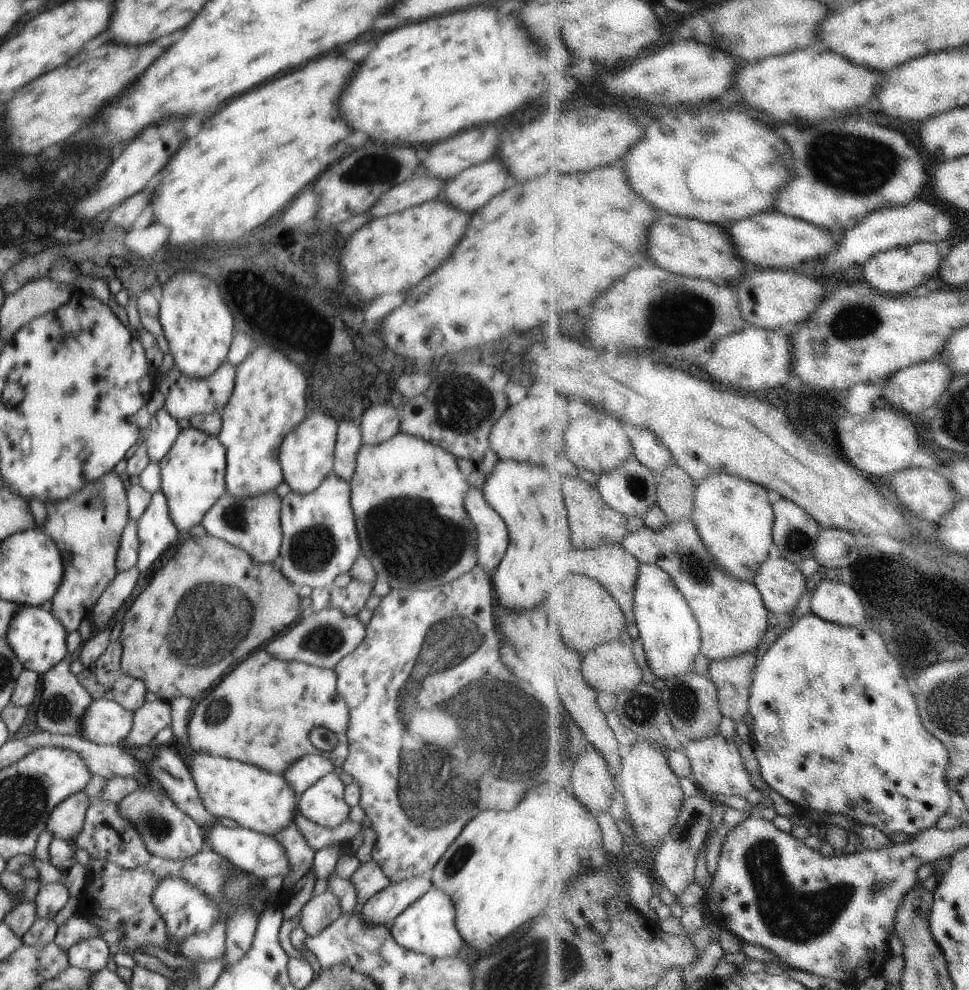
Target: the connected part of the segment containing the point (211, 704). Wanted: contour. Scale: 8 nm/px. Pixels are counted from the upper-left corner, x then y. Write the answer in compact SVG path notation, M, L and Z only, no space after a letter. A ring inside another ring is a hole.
M261 648L254 652L250 658L246 658L244 662L240 662L240 664L238 664L230 674L226 674L226 676L219 681L219 684L214 687L212 691L209 691L204 697L195 702L192 716L190 716L188 722L188 742L190 742L192 750L198 752L198 754L208 754L208 756L220 756L222 758L238 760L246 764L258 766L259 768L262 768L267 772L272 772L273 774L284 775L284 772L288 770L288 766L292 766L292 762L296 762L298 758L302 758L302 756L306 756L306 754L323 755L325 758L328 758L334 766L342 767L342 764L344 764L348 755L348 740L346 738L348 720L349 709L344 703L344 700L338 695L334 669L322 669L312 665L302 664L300 662L282 662L282 660L272 658L266 650ZM316 726L324 727L336 735L338 744L336 744L331 751L322 752L322 750L317 750L314 747L314 744L308 740L310 730Z

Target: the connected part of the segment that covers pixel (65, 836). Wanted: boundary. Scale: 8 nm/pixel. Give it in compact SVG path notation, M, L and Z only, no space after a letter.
M84 790L72 794L52 810L47 821L47 831L53 838L73 843L82 831L85 815L92 802Z

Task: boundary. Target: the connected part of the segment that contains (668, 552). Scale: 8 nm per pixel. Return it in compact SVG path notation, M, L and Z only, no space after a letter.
M684 518L662 530L652 530L645 525L638 532L631 533L622 544L643 564L663 567L675 579L700 620L703 654L712 662L726 662L728 658L752 654L758 650L760 642L765 642L771 611L760 588L755 582L742 582L718 566L693 519Z

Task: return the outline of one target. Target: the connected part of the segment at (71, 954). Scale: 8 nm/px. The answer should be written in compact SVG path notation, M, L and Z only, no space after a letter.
M101 937L76 942L67 952L69 967L96 973L107 969L111 957L108 944Z

